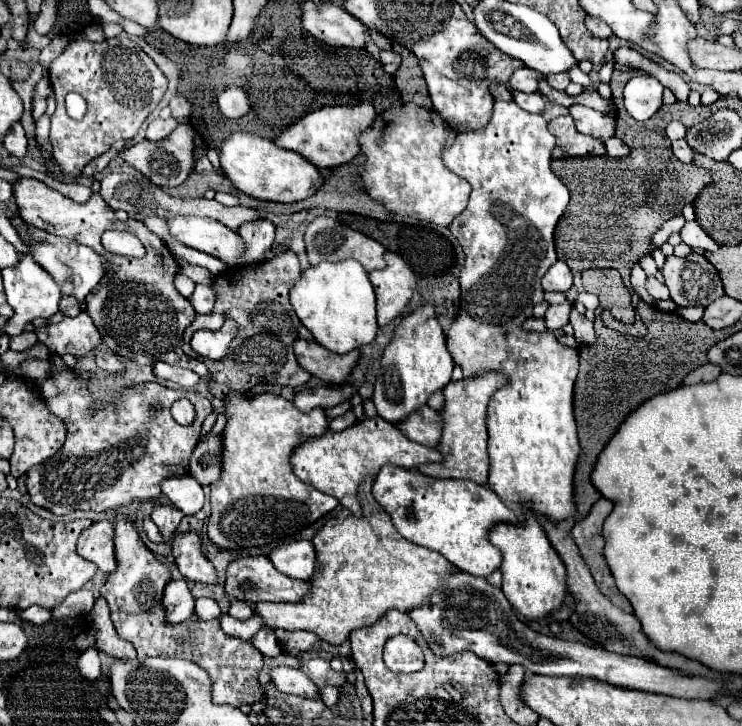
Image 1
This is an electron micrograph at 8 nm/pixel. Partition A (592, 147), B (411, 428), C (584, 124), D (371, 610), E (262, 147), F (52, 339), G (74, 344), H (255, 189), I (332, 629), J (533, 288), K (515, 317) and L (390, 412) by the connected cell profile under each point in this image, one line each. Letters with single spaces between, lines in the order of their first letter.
A
B
C
D I
E H
F G
J K
L

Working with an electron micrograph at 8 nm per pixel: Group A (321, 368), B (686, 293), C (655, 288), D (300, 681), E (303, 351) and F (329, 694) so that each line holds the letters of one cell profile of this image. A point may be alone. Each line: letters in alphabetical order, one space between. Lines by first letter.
A E
B
C
D
F

